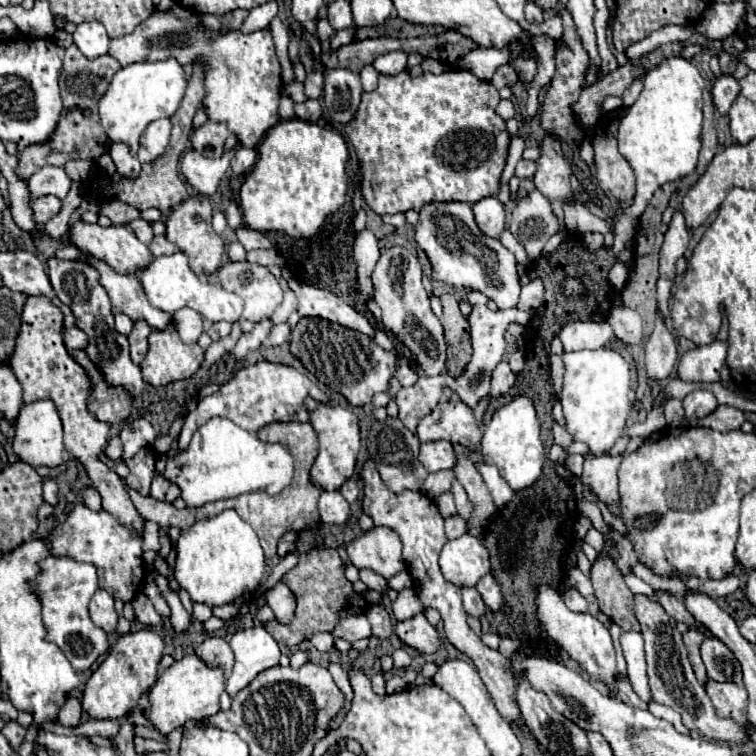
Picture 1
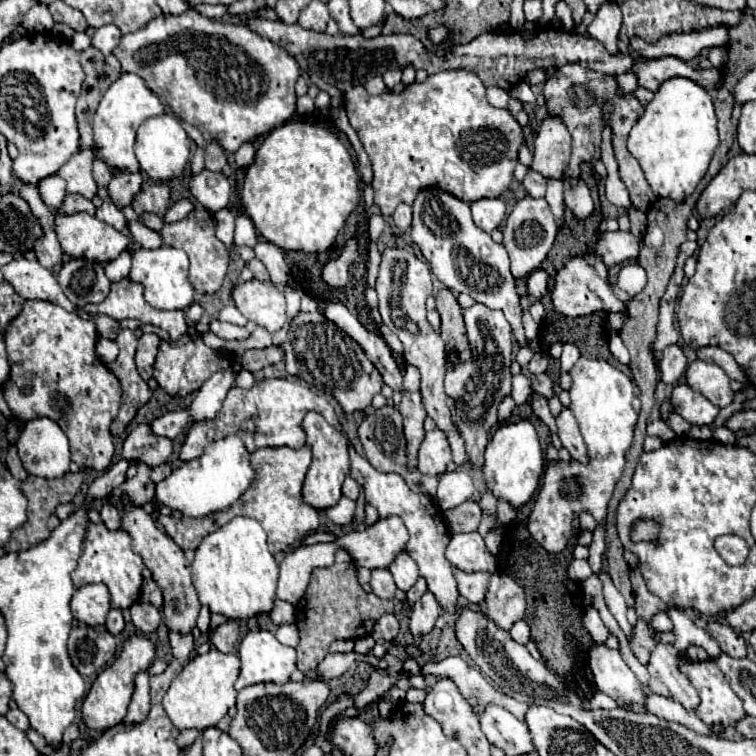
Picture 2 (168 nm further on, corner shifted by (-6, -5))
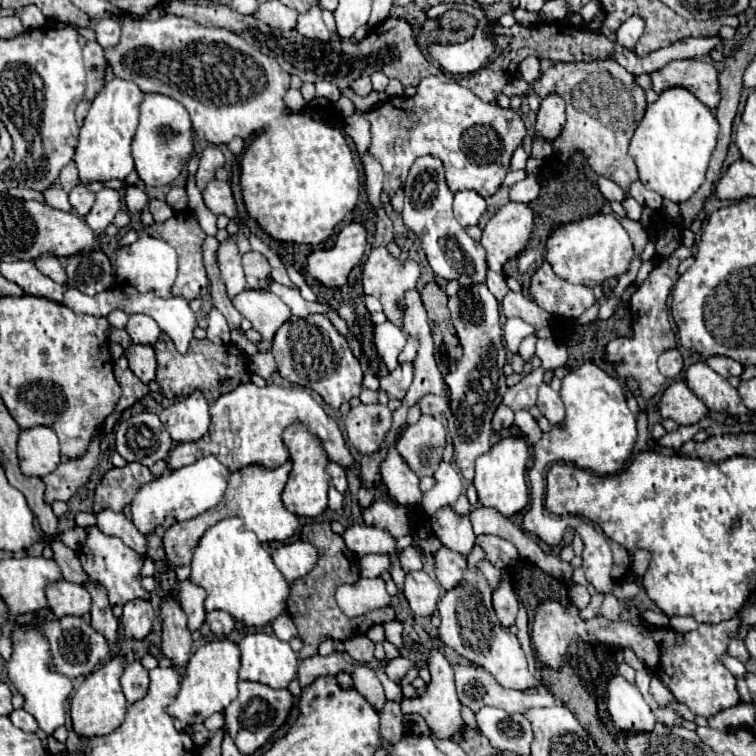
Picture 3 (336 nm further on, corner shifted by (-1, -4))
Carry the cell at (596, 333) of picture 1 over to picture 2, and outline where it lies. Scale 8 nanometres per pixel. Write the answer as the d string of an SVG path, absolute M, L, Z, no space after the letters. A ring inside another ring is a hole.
M564 344L564 352L562 352L562 358L560 358L562 372L568 372L576 364L578 356L580 356L580 352L578 352L576 344Z

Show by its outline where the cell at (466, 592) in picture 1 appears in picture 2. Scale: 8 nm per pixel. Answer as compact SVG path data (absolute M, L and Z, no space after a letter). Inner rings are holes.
M454 570L454 572L456 572L454 576L458 580L460 596L464 596L470 604L482 604L490 574L466 574L462 570Z

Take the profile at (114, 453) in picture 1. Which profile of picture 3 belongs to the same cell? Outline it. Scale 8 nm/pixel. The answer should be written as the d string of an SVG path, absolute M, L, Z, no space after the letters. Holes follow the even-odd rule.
M137 413L117 425L117 451L125 461L137 461L151 467L155 461L165 459L173 441L155 413Z

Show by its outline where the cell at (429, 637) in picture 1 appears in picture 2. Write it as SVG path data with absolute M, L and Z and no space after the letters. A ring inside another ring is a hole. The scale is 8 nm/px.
M426 592L412 608L410 634L414 638L422 638L422 636L430 634L434 630L434 622L440 616L440 612L442 612L442 608L438 606L436 598L430 592Z

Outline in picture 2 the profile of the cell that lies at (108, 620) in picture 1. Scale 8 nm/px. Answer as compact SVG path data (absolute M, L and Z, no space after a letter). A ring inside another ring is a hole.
M98 584L82 586L74 592L70 606L76 620L88 626L104 626L110 612L110 592Z

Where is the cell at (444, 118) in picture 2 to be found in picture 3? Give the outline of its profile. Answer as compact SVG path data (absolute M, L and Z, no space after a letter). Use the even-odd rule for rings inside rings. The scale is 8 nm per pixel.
M435 75L425 77L413 97L391 97L379 103L367 111L367 119L373 135L369 153L383 165L383 191L389 195L403 187L407 171L419 155L433 153L443 161L453 193L473 189L481 197L491 197L501 187L511 155L525 137L525 125L517 111L483 103L467 87L455 81L445 83Z

